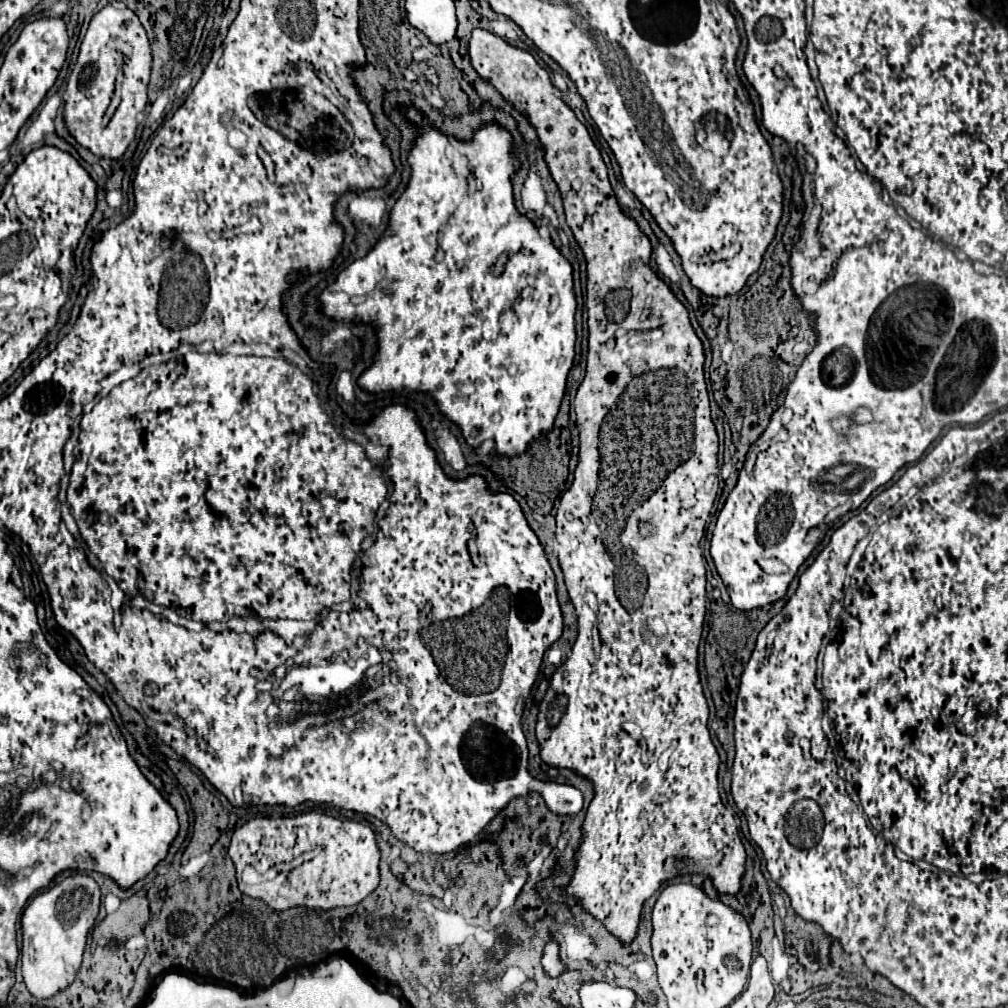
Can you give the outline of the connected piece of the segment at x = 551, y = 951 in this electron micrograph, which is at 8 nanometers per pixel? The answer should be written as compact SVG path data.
M551 941L551 943L547 943L545 955L543 955L543 959L541 959L545 973L551 975L551 977L555 977L555 975L559 975L559 973L563 971L563 967L561 967L561 963L559 963L559 957L557 957L557 951L559 951L557 943Z

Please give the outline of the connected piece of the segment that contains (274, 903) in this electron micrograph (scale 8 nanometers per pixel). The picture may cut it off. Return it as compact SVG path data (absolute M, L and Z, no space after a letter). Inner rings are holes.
M320 810L301 813L295 817L255 817L247 821L231 837L229 857L237 869L239 889L253 899L265 901L275 911L285 911L291 907L333 909L357 905L369 893L373 893L379 883L379 849L372 827L354 820L325 815ZM245 867L253 867L259 873L259 879L255 883L243 881Z

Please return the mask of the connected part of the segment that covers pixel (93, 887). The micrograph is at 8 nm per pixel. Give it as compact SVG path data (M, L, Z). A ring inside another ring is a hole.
M71 875L39 893L23 911L21 963L29 993L37 999L49 999L65 991L77 977L87 937L99 915L101 891L89 875Z

